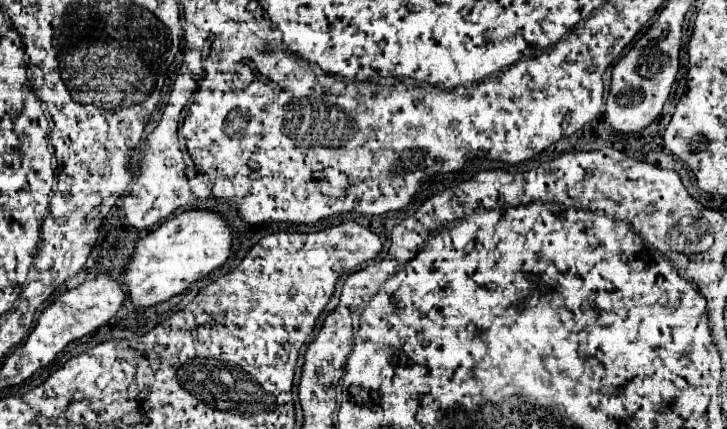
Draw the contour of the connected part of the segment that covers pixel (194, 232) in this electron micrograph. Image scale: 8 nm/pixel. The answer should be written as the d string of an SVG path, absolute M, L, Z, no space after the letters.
M182 212L136 242L134 254L124 266L122 284L126 284L128 296L134 306L148 308L166 302L168 298L182 294L188 284L222 266L230 256L230 244L232 232L224 218L214 212Z

